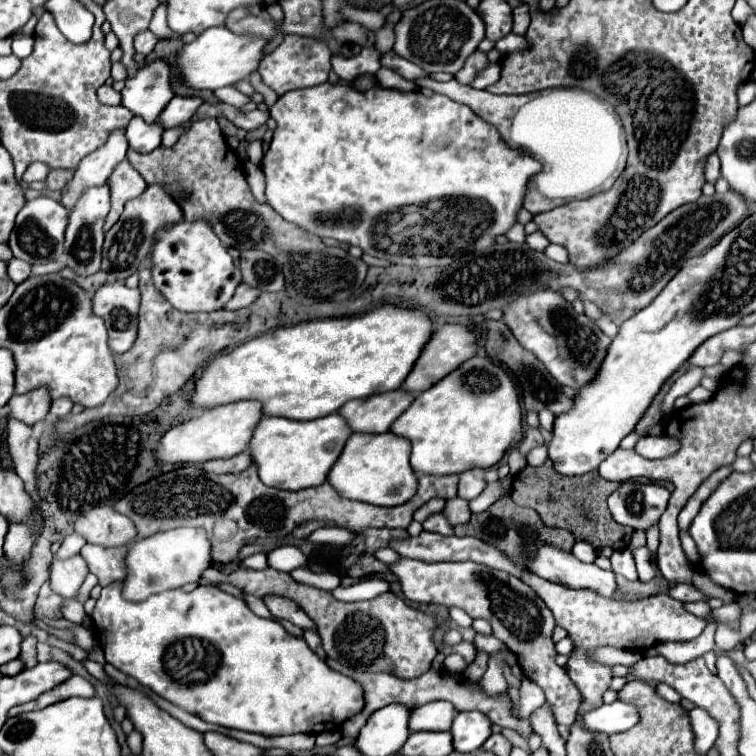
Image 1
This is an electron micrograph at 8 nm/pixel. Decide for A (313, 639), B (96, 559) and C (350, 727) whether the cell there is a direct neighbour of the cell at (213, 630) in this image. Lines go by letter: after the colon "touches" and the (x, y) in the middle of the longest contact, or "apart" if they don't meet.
A: touches (312, 649)
B: touches (113, 582)
C: touches (350, 718)

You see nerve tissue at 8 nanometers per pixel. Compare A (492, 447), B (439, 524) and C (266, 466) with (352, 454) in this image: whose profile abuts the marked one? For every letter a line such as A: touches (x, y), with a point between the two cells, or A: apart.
A: touches (410, 449)
B: apart
C: touches (339, 456)

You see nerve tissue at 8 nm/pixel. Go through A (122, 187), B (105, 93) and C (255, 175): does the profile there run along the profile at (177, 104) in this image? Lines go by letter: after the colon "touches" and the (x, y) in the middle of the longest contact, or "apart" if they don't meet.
A: apart
B: apart
C: apart

